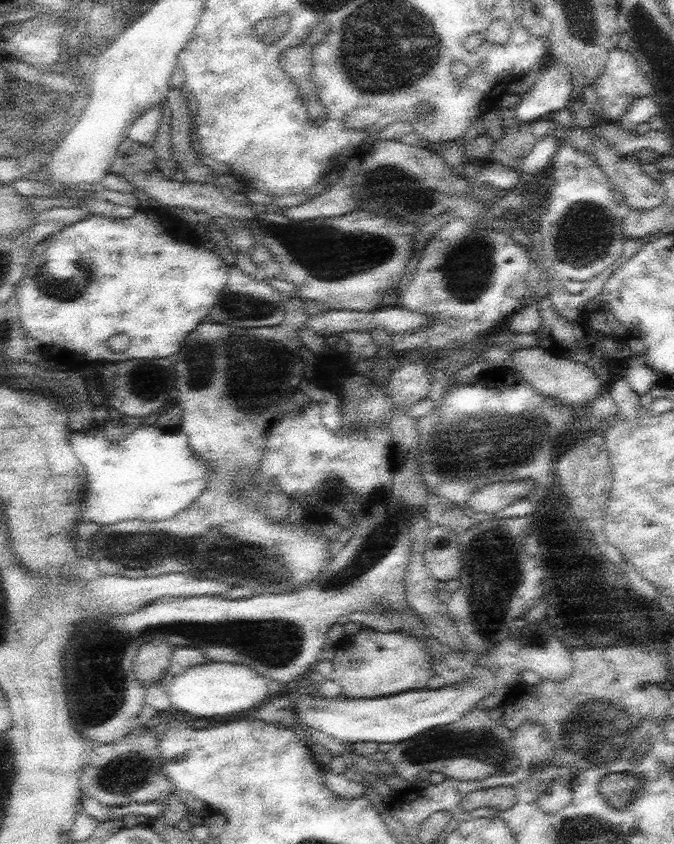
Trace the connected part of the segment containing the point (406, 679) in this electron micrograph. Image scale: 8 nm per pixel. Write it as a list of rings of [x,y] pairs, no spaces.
[[[363,626],[358,633],[346,634],[334,642],[334,647],[336,653],[332,658],[333,675],[331,680],[342,687],[340,696],[343,698],[373,699],[381,696],[400,695],[401,692],[426,687],[435,673],[426,643],[421,638],[406,632],[380,632]]]

